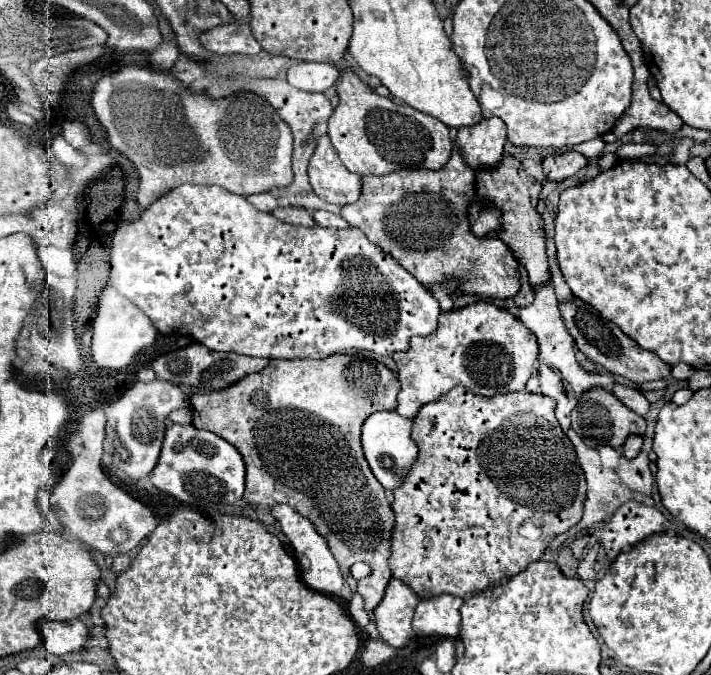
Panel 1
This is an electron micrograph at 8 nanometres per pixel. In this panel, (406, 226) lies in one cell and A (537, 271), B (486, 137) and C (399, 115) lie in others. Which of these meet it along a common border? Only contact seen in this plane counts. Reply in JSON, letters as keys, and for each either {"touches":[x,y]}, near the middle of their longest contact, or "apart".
{"A":{"touches":[511,249]},"B":{"touches":[463,161]},"C":{"touches":[411,169]}}

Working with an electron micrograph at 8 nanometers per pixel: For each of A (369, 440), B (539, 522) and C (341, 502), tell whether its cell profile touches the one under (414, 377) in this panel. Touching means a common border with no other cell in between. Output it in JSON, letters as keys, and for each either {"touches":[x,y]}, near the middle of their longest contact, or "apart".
{"A":{"touches":[402,415]},"B":{"touches":[466,390]},"C":{"touches":[399,390]}}

